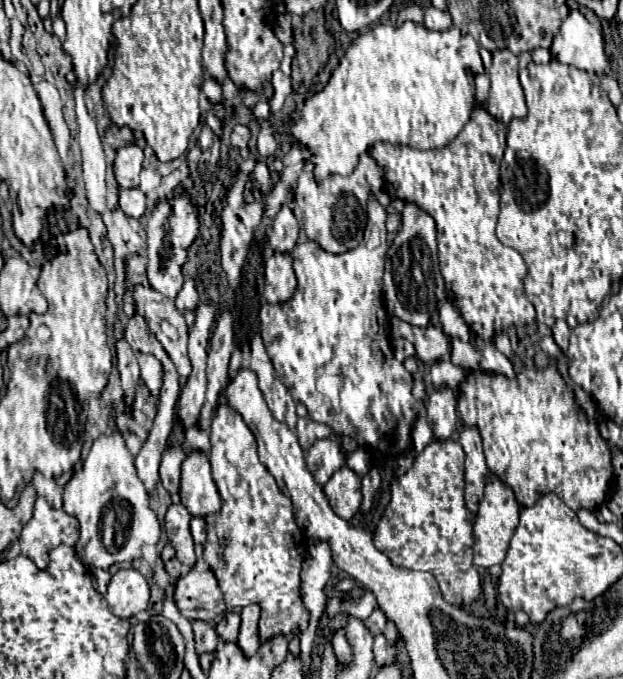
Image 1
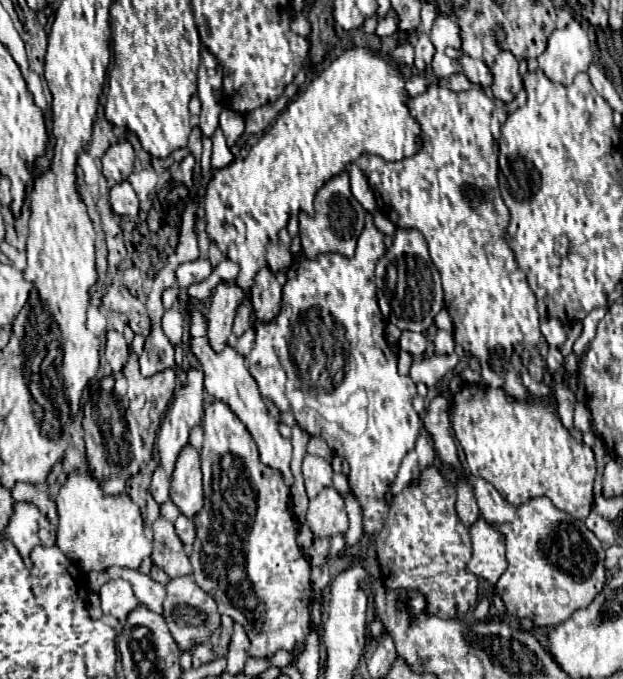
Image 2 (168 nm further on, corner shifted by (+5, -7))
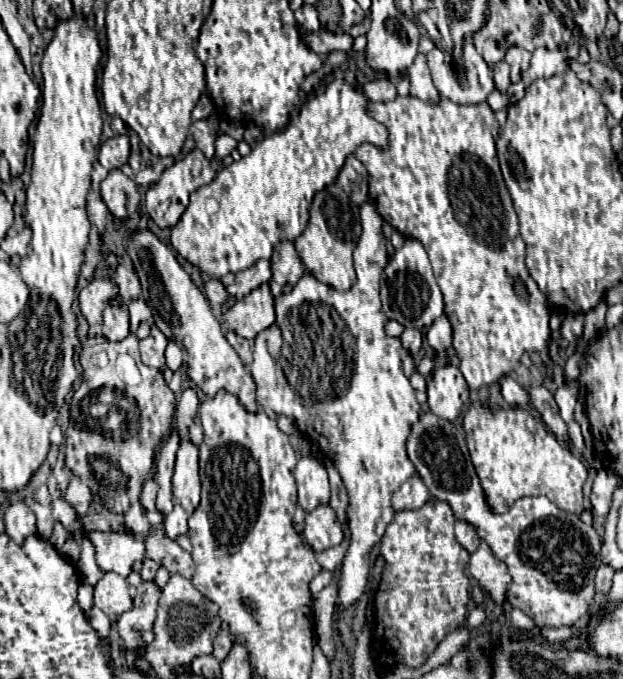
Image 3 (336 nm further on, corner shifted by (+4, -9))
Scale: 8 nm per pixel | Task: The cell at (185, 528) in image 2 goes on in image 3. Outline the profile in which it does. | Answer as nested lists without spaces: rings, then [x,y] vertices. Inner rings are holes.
[[[174,504],[174,510],[164,518],[164,532],[168,532],[168,538],[172,540],[188,532],[188,514],[180,504]]]

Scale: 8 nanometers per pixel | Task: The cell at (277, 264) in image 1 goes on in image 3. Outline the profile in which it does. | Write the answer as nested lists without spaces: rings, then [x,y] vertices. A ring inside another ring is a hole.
[[[262,284],[242,300],[236,300],[236,304],[230,306],[220,320],[230,332],[236,332],[246,340],[254,340],[258,332],[266,330],[276,320],[274,296],[270,294],[268,284]]]

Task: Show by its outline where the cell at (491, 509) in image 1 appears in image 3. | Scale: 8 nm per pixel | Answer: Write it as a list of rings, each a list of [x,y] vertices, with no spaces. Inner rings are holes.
[[[486,542],[478,546],[478,550],[470,556],[468,572],[472,578],[478,580],[478,584],[490,594],[490,598],[496,604],[504,604],[506,600],[506,586],[510,582],[508,568],[504,562],[496,560],[488,548]]]

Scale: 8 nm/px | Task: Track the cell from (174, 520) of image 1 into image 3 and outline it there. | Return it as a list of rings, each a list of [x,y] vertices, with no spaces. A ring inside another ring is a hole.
[[[152,530],[146,540],[146,558],[156,560],[160,566],[166,566],[172,574],[182,574],[190,578],[194,574],[192,556],[182,550],[174,540],[170,540],[162,530]]]

